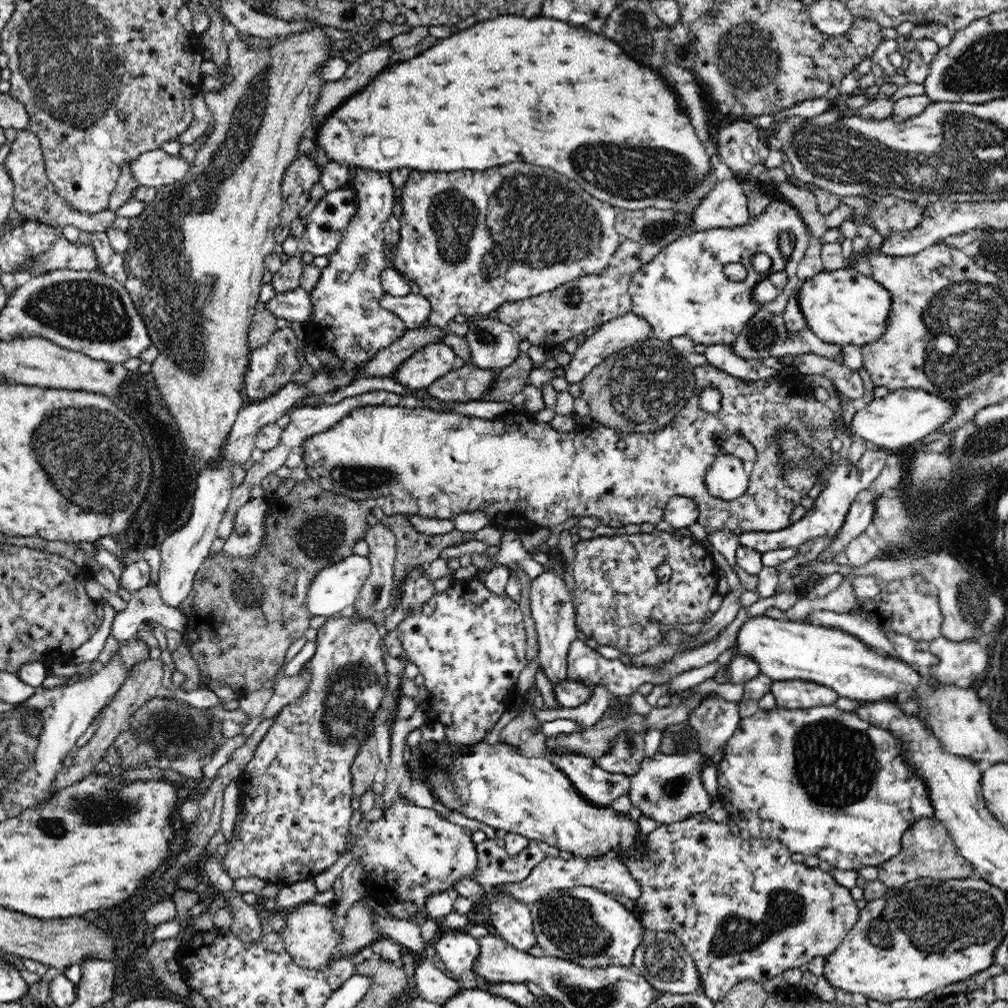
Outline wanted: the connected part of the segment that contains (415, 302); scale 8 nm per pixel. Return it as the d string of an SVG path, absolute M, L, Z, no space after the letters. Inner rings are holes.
M384 293L378 302L382 308L398 315L407 330L422 326L428 320L428 316L432 314L431 302L422 297L420 293L410 293L406 296L392 296Z

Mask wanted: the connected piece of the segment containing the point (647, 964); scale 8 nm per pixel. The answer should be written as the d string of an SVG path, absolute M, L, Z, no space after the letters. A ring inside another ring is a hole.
M642 923L644 929L644 942L634 950L634 960L632 960L632 968L642 975L648 983L654 988L664 993L672 994L696 994L704 993L702 981L700 981L700 973L696 969L691 954L683 947L682 941L673 932L658 932L657 930L648 930Z

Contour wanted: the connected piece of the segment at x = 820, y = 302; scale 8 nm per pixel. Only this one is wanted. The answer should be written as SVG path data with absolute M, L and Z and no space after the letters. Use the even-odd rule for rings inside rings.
M856 267L822 271L802 282L796 297L807 328L820 340L840 346L851 344L861 348L876 343L886 332L892 313L892 293L872 277L859 274Z

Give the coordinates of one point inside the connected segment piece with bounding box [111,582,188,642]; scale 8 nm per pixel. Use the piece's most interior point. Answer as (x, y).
(145, 604)

